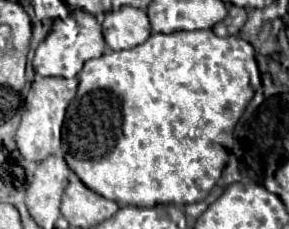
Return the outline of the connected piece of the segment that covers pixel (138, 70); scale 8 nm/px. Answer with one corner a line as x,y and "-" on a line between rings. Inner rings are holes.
193,30
193,32
173,32
173,34
151,34
143,44
131,48
131,50
119,50
119,52
109,52
99,58
93,58
85,62
81,74
79,74
79,88
77,96
67,108
65,116
65,162
67,162
67,186
69,186
69,176
75,174
87,188
97,192
99,196
113,200
121,206
139,206
139,208
151,208
155,204
175,204
175,206
185,206
193,204
199,200
205,200
209,190
217,184
221,178
221,172
229,159
230,152
222,140
234,140
233,130
249,104
249,100
254,96
254,90
261,86
261,73
255,60
255,50
249,42
245,42
239,36
227,36
219,38
211,30

